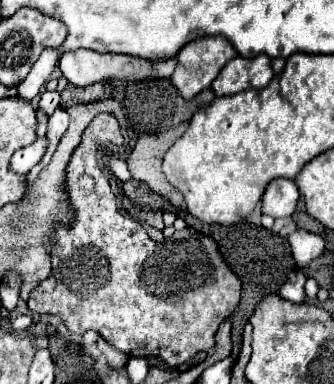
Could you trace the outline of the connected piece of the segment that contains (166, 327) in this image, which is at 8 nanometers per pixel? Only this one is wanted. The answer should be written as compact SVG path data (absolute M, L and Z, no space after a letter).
M100 114L96 120L92 120L92 124L88 126L88 130L84 130L84 136L82 136L82 142L80 142L80 148L76 148L76 152L72 154L72 160L66 168L66 192L70 196L70 204L76 212L76 222L72 228L64 228L64 226L58 226L54 230L54 250L52 250L52 274L36 288L32 290L30 294L30 300L28 300L28 308L32 314L58 314L64 322L66 322L66 328L70 332L76 332L76 334L84 334L86 330L96 330L108 344L112 344L114 348L118 348L120 352L128 354L128 356L134 356L134 358L148 358L148 356L156 356L156 358L162 358L166 364L170 364L172 368L174 366L180 366L184 362L188 362L196 352L200 350L210 350L214 346L214 334L218 330L218 326L236 310L236 306L240 304L240 294L242 294L242 282L240 278L230 270L230 266L224 262L220 250L218 250L218 244L212 236L204 236L200 232L196 232L194 228L184 228L184 230L176 230L172 234L172 238L166 238L164 242L154 242L148 232L144 230L144 226L132 218L126 218L120 214L118 210L118 204L116 204L116 196L110 188L110 178L108 174L104 172L104 168L100 166L100 160L98 160L98 150L102 146L122 146L124 138L120 134L120 126L116 124L114 116L108 116L108 114Z

